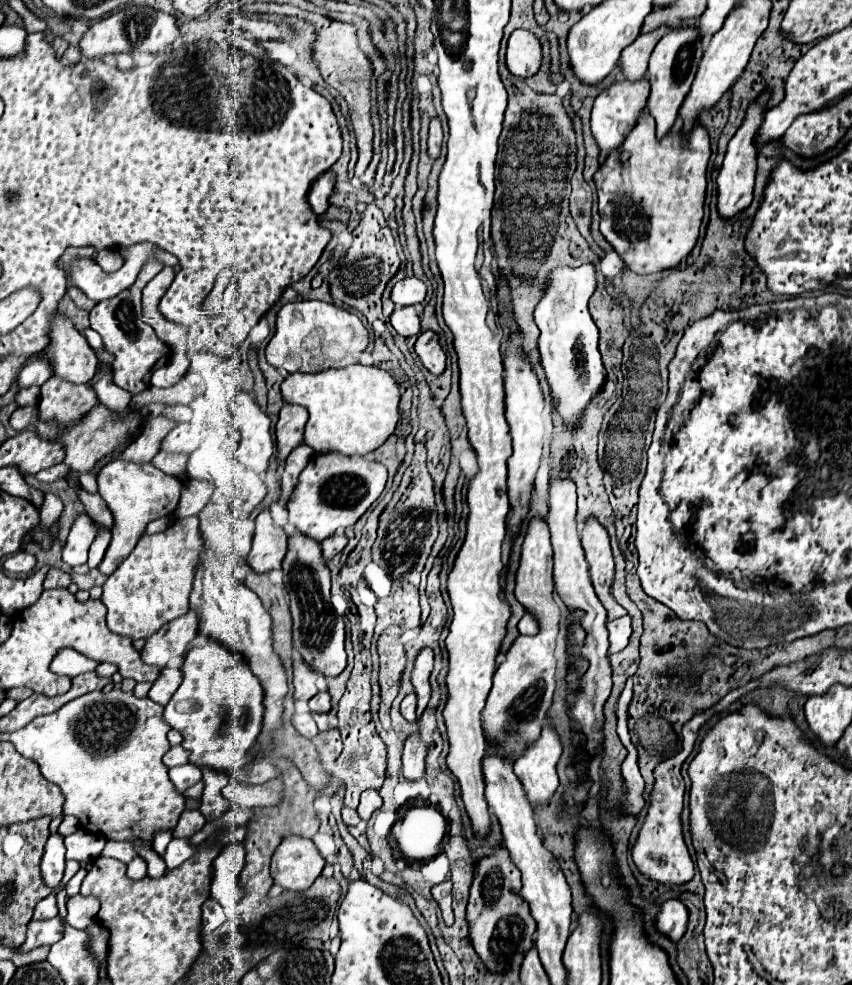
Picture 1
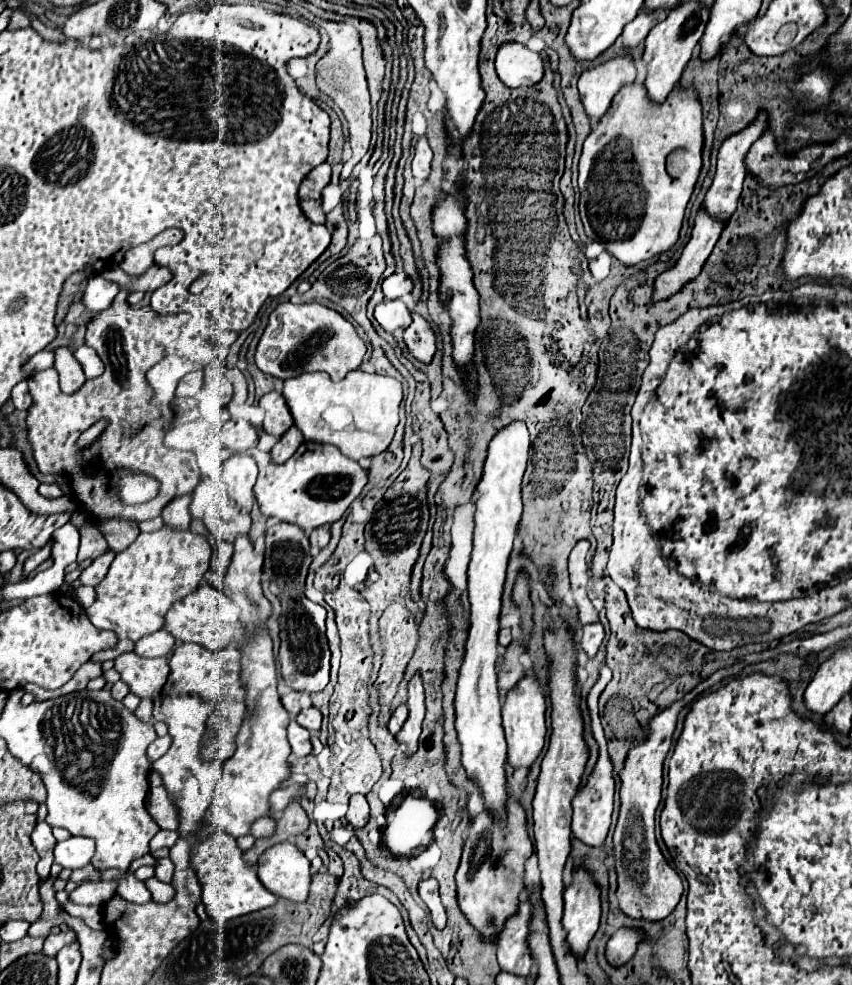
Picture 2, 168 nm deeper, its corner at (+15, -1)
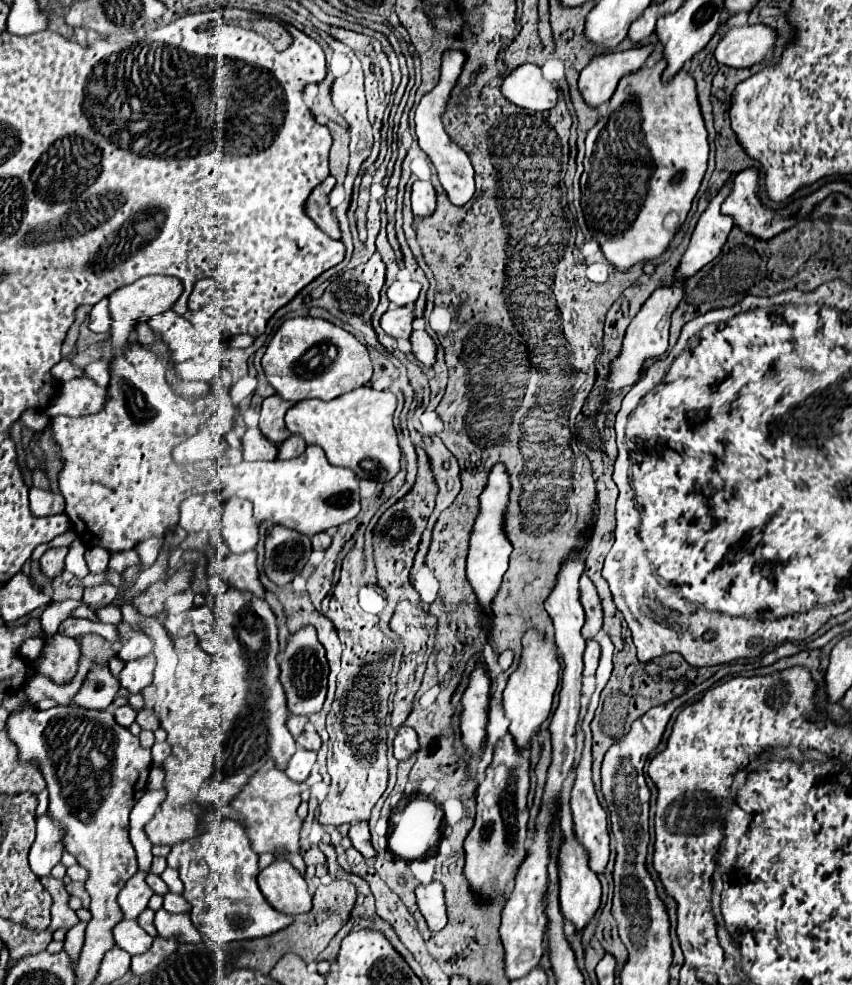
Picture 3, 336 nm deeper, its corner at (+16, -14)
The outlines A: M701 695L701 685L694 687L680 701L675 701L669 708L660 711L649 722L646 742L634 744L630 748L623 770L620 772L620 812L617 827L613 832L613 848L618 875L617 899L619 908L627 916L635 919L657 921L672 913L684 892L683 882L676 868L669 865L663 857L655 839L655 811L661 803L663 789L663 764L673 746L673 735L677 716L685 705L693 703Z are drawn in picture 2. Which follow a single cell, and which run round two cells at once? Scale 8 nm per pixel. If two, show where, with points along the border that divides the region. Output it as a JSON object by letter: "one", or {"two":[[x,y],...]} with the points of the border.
{"A":"one"}

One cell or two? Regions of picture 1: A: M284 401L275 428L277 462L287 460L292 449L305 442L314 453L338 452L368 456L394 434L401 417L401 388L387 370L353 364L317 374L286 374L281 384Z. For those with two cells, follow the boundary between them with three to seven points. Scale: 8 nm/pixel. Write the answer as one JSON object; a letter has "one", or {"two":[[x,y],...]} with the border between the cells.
{"A":{"two":[[284,401],[299,404],[307,411],[308,417],[305,421],[303,440]]}}

